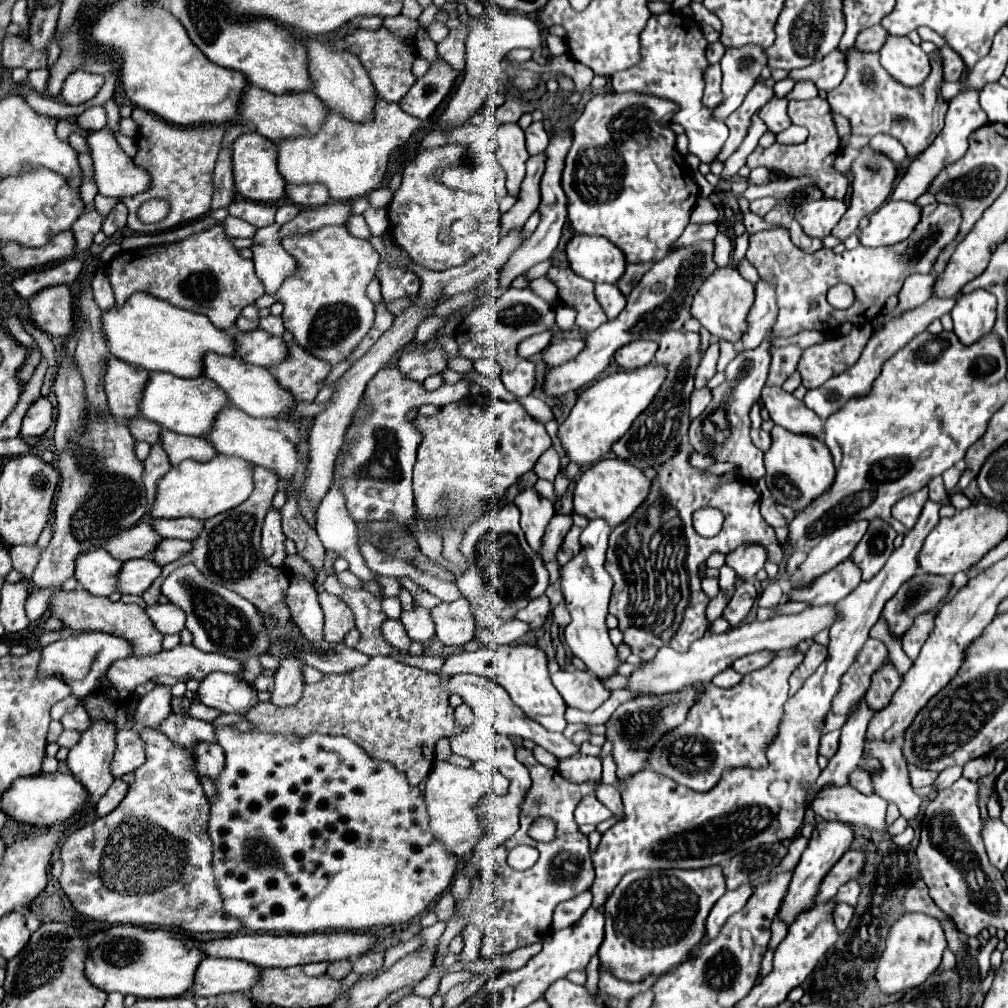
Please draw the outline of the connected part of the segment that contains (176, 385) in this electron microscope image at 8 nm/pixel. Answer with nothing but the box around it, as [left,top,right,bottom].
[138,373,228,435]

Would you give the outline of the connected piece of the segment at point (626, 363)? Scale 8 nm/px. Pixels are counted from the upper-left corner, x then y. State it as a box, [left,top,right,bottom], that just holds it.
[614,341,658,369]

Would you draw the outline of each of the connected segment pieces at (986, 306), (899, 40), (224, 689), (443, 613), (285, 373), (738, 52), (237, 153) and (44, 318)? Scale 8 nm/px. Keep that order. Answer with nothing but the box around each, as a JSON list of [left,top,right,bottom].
[[950,289,996,345],[878,35,930,87],[198,673,258,715],[432,597,476,645],[272,341,330,403],[712,45,768,121],[232,133,284,201],[30,285,72,337]]

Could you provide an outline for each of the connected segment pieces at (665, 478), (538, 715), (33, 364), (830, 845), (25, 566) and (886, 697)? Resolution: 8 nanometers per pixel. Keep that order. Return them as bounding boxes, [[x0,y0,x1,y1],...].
[[606,441,782,661],[432,645,566,733],[18,350,42,385],[778,821,852,925],[10,545,40,579],[866,663,902,711]]

